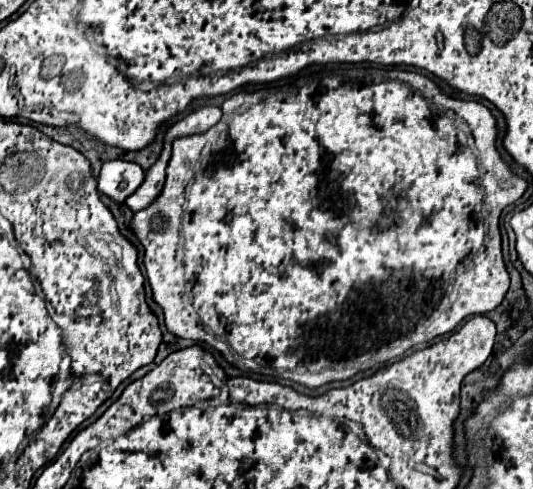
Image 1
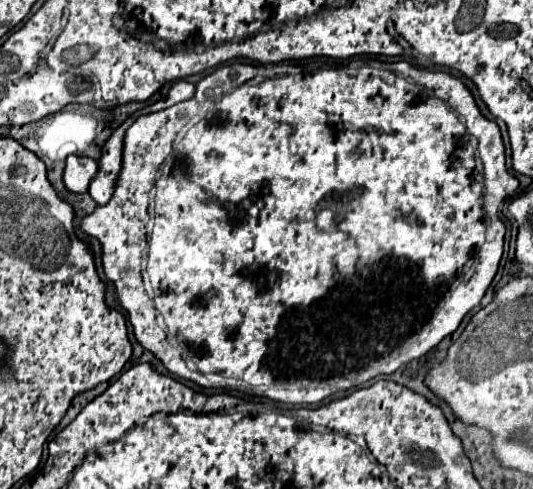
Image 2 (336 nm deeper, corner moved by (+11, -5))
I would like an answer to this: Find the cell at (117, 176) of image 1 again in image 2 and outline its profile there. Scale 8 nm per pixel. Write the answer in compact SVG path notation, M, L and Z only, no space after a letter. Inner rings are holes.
M72 154L72 156L68 156L68 162L64 166L64 174L62 174L64 186L70 192L86 192L96 170L98 170L96 160Z

